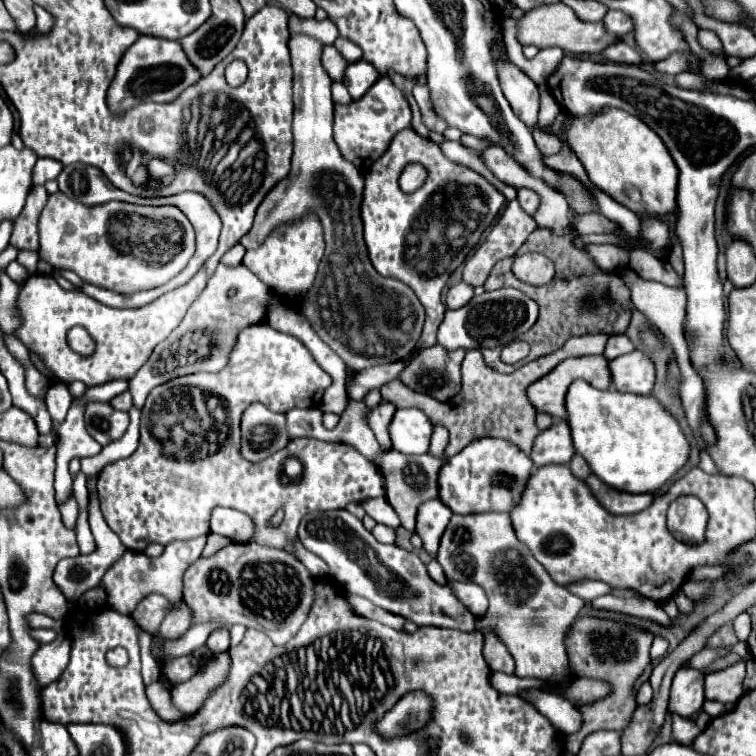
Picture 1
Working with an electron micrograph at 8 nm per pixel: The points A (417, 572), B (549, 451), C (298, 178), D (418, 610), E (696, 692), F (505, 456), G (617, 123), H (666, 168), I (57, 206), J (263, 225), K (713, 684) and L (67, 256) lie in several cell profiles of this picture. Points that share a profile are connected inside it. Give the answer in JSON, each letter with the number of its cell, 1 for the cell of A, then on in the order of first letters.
{"A":1,"B":2,"C":3,"D":1,"E":4,"F":5,"G":6,"H":6,"I":7,"J":3,"K":8,"L":7}

